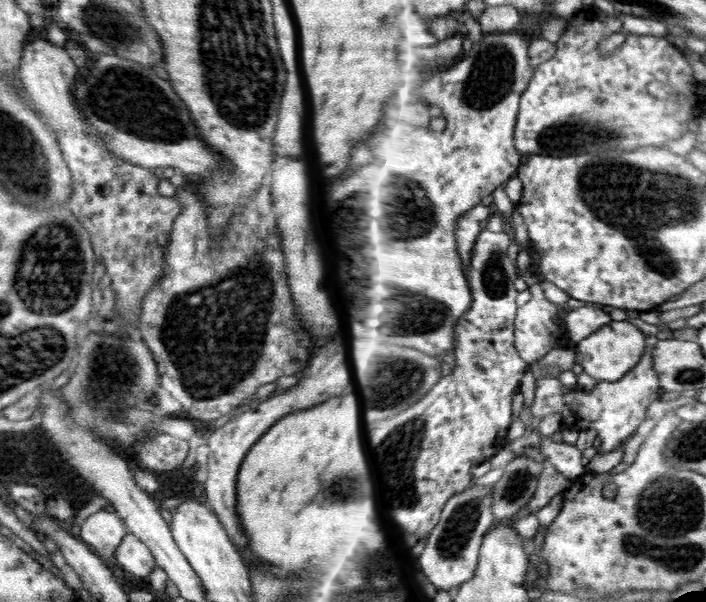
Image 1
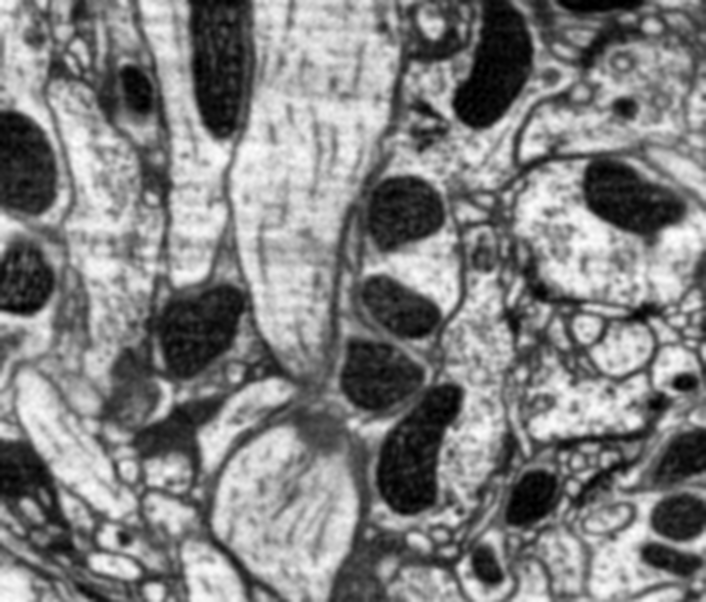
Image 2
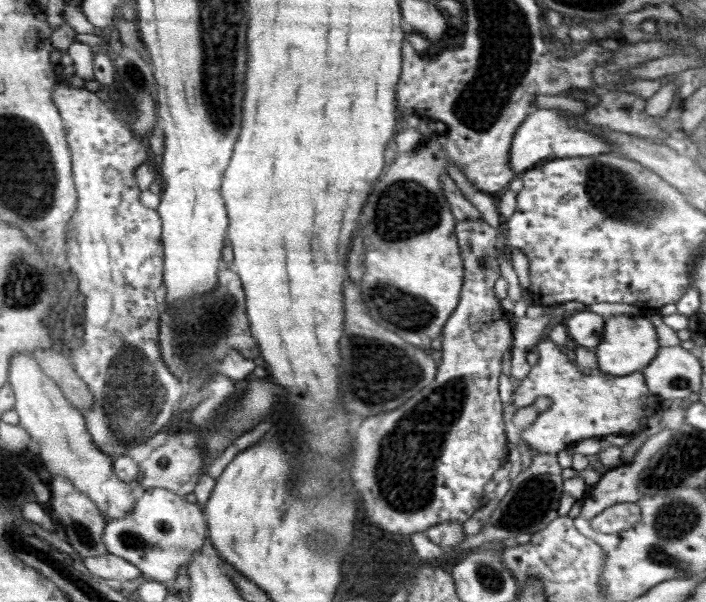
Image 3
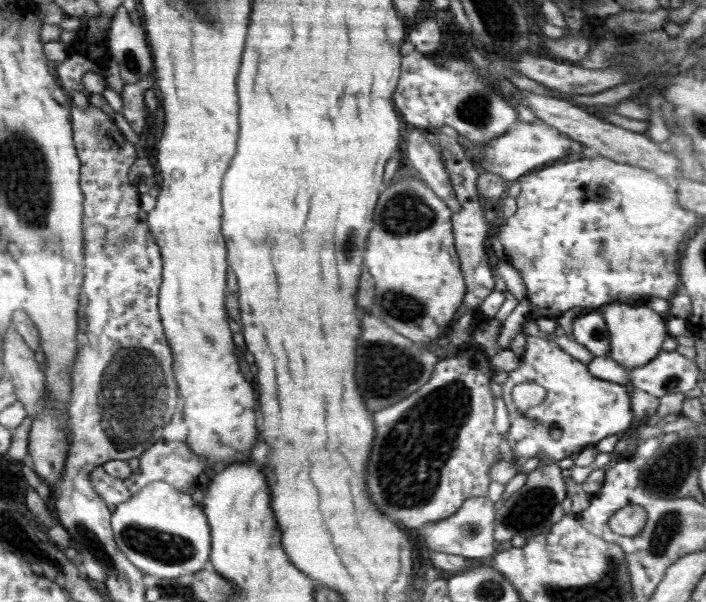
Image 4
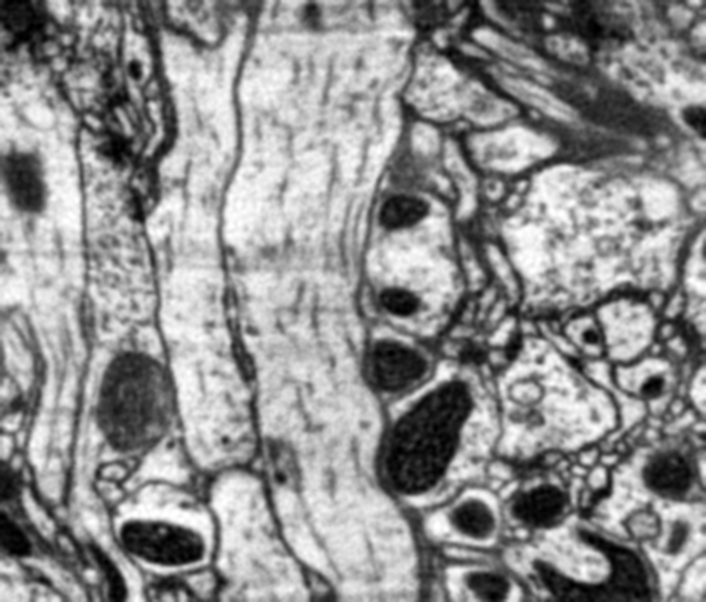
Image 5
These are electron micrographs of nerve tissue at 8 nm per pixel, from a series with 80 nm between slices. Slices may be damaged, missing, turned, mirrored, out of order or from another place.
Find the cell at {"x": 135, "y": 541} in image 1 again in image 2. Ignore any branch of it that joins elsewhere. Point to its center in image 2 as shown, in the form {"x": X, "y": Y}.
{"x": 127, "y": 569}

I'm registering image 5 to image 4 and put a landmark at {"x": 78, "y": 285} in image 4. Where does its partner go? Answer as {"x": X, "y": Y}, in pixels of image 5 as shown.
{"x": 78, "y": 287}

